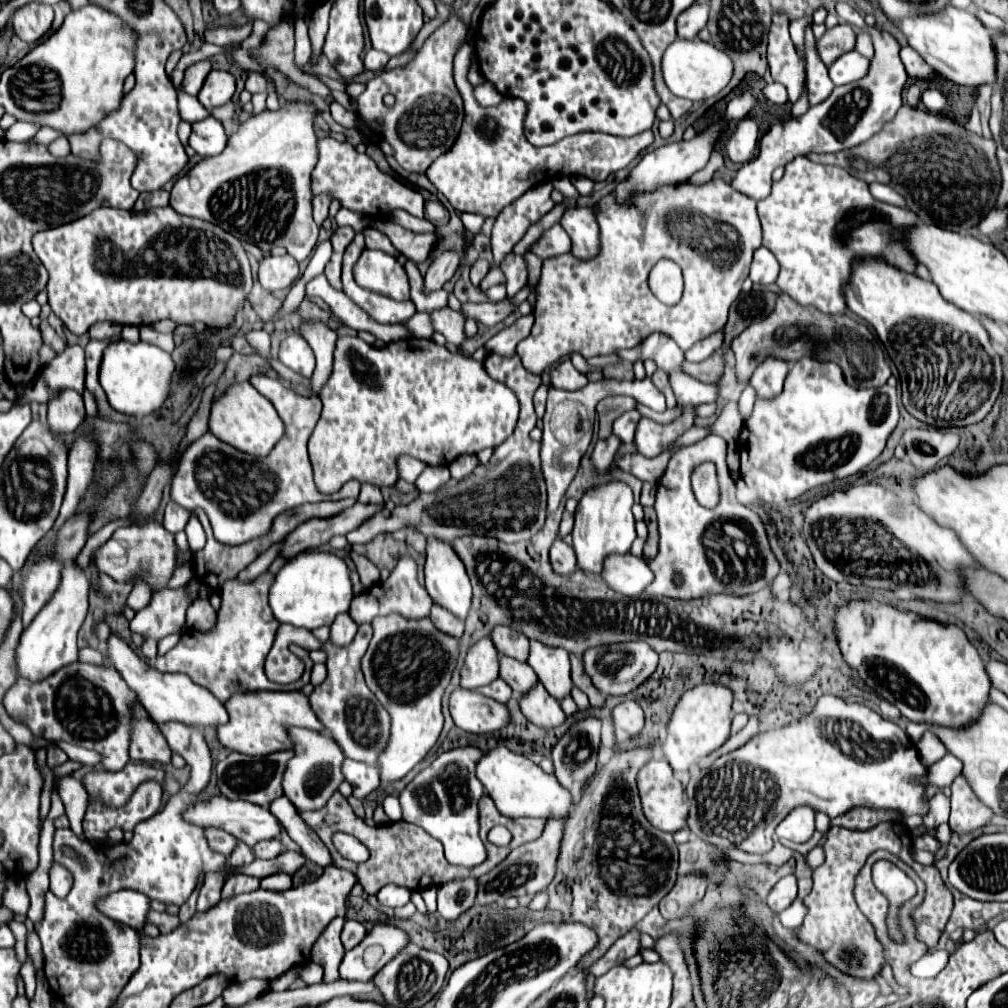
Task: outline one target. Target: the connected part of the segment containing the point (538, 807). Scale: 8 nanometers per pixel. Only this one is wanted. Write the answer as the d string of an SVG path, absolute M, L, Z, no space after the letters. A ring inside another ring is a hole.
M509 748L487 750L477 764L477 778L483 782L485 792L491 796L499 812L507 818L533 816L533 818L563 818L571 806L571 794L557 782L555 774L543 772L529 758L511 752Z

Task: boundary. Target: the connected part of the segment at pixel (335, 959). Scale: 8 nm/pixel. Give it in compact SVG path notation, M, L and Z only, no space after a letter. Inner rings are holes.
M335 918L325 930L323 934L317 938L317 942L313 944L311 950L311 960L319 966L323 966L325 974L323 974L323 982L331 982L331 980L341 980L339 976L339 964L343 960L343 944L339 940L341 928L343 928L343 918Z

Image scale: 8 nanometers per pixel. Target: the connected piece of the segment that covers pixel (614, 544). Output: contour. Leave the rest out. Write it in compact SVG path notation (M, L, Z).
M607 482L595 486L583 494L577 504L575 512L575 526L573 526L573 550L577 554L577 566L591 574L599 574L601 562L609 554L625 554L629 552L635 540L635 518L631 514L633 506L633 492L625 482Z

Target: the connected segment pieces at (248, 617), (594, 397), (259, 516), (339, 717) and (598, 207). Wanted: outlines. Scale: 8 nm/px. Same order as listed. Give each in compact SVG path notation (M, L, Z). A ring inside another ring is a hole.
M263 572L251 582L241 582L239 578L227 580L223 584L221 594L221 608L217 612L217 626L211 632L195 632L195 630L183 630L179 642L175 648L171 648L167 654L157 656L155 668L159 672L183 672L187 674L195 684L207 688L219 702L227 702L235 692L255 692L255 690L299 690L301 686L309 684L311 674L311 658L309 652L291 644L291 652L299 656L305 664L305 672L297 682L291 682L287 686L275 684L265 676L263 664L265 656L273 646L279 622L275 620L267 594L271 588L271 582L275 580L275 574Z
M603 378L599 382L589 382L585 388L567 392L567 390L555 390L549 388L547 398L547 412L543 416L543 448L541 448L541 460L543 460L543 474L547 482L547 496L549 496L549 512L555 512L573 482L581 456L587 452L591 438L593 438L593 424L595 424L595 406L599 400L607 396L631 396L639 404L655 410L665 412L665 396L653 386L649 378L645 380L615 380L615 378Z
M251 376L251 384L273 402L285 424L285 434L279 444L275 444L275 450L267 456L247 456L207 432L207 436L201 436L185 450L179 474L175 474L171 482L171 500L183 508L201 506L209 516L215 538L223 544L245 544L259 536L267 536L275 516L281 512L307 502L357 498L361 488L357 480L351 480L339 492L325 496L313 482L307 440L321 416L319 396L301 396L269 376Z
M363 624L357 630L355 640L349 646L335 646L327 642L321 646L327 652L327 678L321 686L311 692L311 708L315 708L317 716L323 720L327 734L341 746L347 758L377 764L379 752L387 748L387 740L391 734L391 718L389 712L379 704L375 694L367 688L363 672L361 672L361 658L367 652L371 640L371 624Z
M711 184L711 188L703 192L705 202L701 202L701 192L693 192L691 202L689 198L683 200L683 196L677 194L683 194L683 186L671 186L669 190L657 188L655 192L633 196L633 200L629 200L625 206L617 204L615 194L607 194L595 204L595 218L599 224L599 256L595 256L595 260L583 262L571 256L571 252L565 252L543 260L541 278L535 286L535 324L531 328L531 334L517 346L517 354L521 356L523 366L529 372L543 374L555 362L565 356L569 358L575 352L589 360L593 356L613 354L621 348L635 348L635 344L639 344L651 332L665 332L673 340L677 340L681 350L689 348L685 352L689 362L701 362L717 350L717 344L721 344L723 340L721 328L727 322L729 306L741 292L741 284L749 274L753 252L761 246L761 224L755 200L743 196L741 192L735 192L733 188L729 188L729 184L725 190ZM663 258L677 262L683 270L685 290L683 298L675 306L661 304L651 294L647 284L651 268Z

